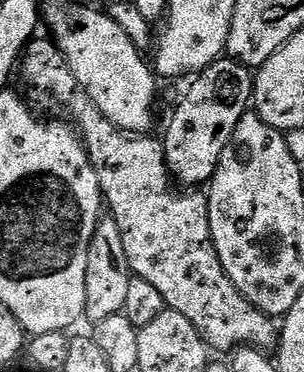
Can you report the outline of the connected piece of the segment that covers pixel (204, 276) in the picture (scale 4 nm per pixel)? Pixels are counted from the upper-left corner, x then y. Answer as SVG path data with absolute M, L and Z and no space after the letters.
M35 38L30 41L26 47L26 51L20 61L20 76L22 72L22 80L26 83L26 88L30 91L28 100L31 105L37 106L39 104L42 108L58 108L63 104L66 107L66 112L71 116L69 119L76 125L77 131L82 138L82 144L86 148L88 158L92 162L92 170L96 170L96 178L100 182L100 190L104 197L105 207L108 209L109 219L116 222L116 226L120 226L120 238L124 242L124 254L128 258L128 266L131 273L135 277L138 276L163 300L165 307L176 314L184 314L184 318L188 318L188 322L192 322L192 326L196 326L196 330L202 335L203 340L211 349L214 348L218 352L233 353L239 348L257 348L259 350L270 350L277 345L280 339L280 328L271 317L266 316L256 306L252 306L252 302L248 302L248 298L244 298L244 294L240 294L240 290L236 290L236 286L232 282L232 278L228 278L228 274L224 270L224 266L220 262L220 258L216 254L216 246L212 238L212 230L210 229L210 202L207 193L202 190L178 190L182 192L174 192L176 189L175 181L172 179L168 166L166 165L166 155L162 149L162 140L156 138L153 140L153 135L150 134L131 134L129 132L122 132L115 124L108 122L108 118L104 118L104 114L100 114L100 110L96 110L96 106L88 98L88 94L76 82L76 74L72 74L72 66L68 66L68 62L64 58L64 54L54 45L53 39Z

